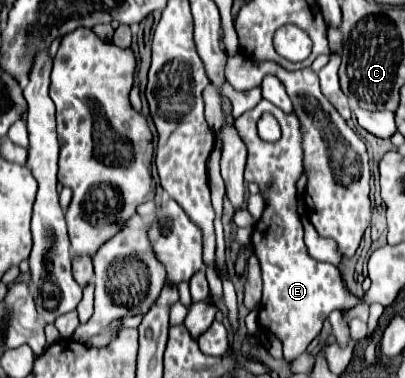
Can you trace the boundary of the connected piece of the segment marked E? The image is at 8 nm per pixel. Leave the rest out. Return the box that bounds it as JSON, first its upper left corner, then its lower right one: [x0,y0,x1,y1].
[235,99,359,361]

